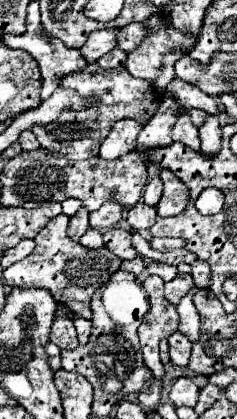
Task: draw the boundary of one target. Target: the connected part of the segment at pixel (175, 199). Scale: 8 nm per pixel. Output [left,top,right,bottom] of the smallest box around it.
[156,170,188,216]

